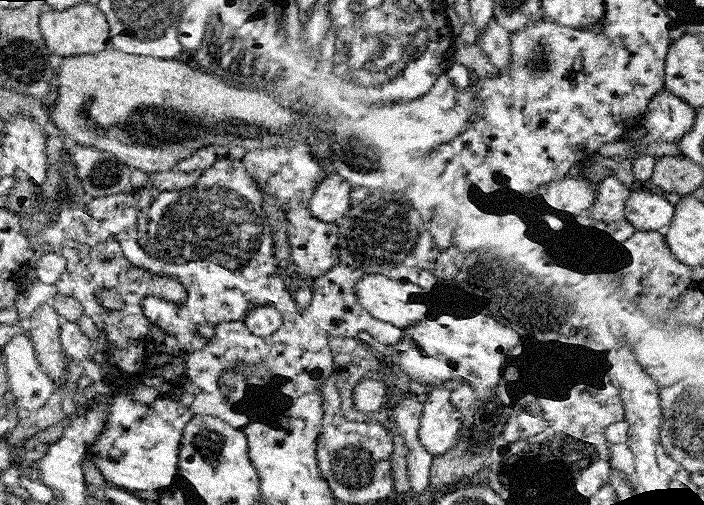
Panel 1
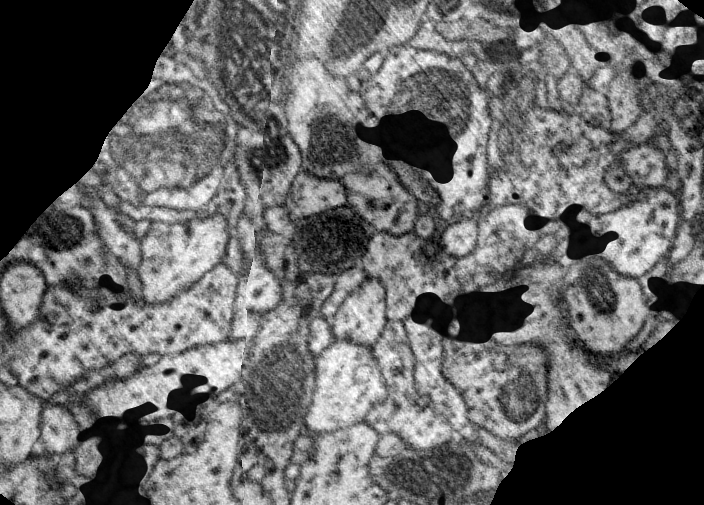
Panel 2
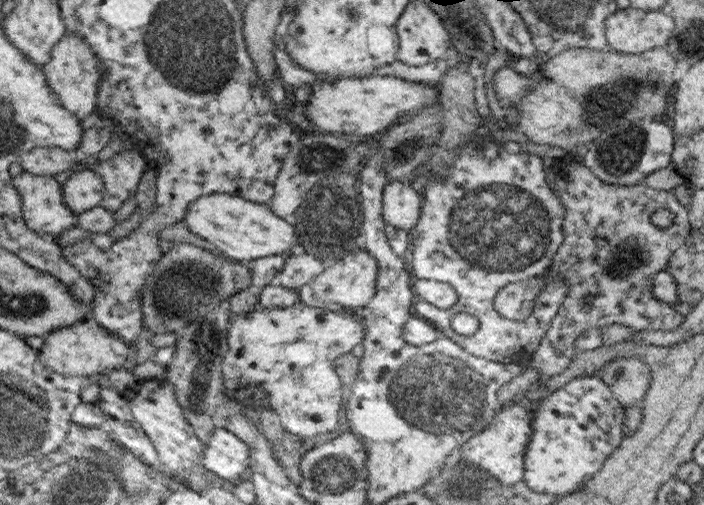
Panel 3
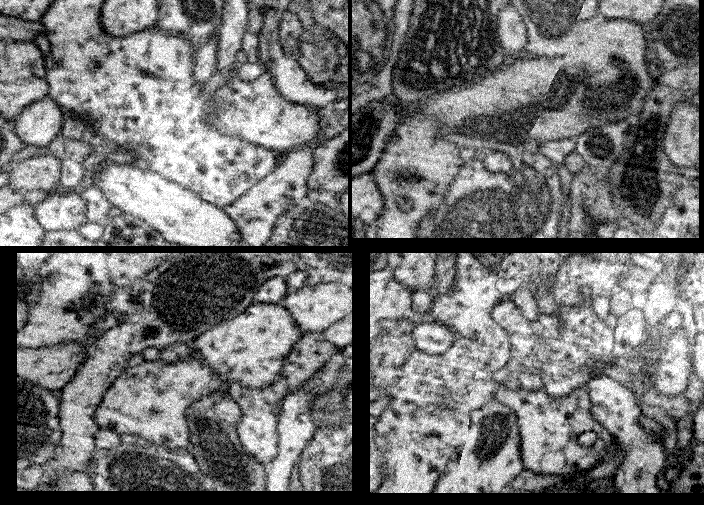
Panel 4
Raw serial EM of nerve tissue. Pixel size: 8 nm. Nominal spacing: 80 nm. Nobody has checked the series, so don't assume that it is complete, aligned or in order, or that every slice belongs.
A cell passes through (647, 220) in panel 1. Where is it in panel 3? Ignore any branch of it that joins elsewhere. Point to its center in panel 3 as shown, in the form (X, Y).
(85, 190)

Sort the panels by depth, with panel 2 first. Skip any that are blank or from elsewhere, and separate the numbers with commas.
2, 4, 1, 3

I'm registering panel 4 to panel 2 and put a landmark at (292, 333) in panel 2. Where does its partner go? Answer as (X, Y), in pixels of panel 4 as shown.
(253, 267)

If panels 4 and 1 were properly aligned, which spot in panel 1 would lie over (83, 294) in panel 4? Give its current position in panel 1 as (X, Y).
(650, 305)

